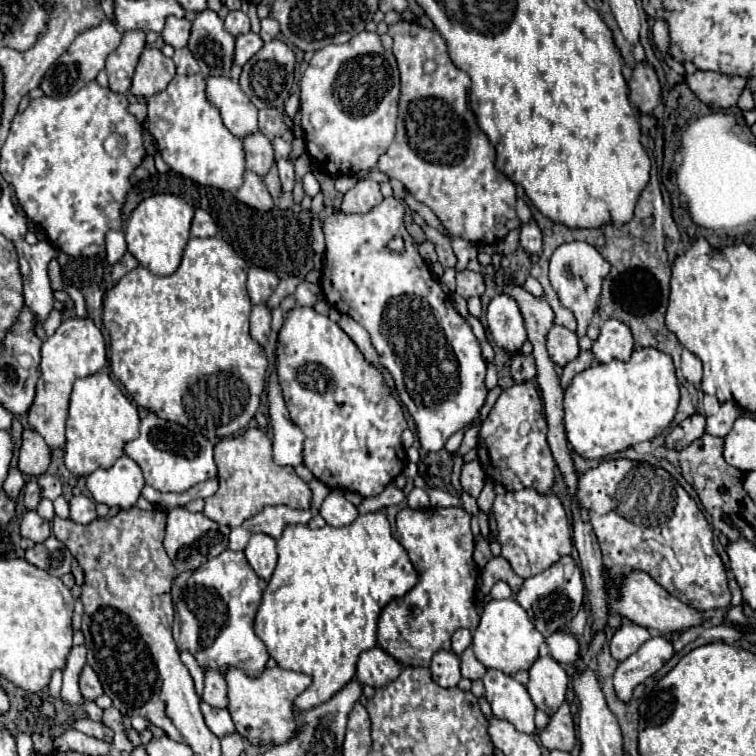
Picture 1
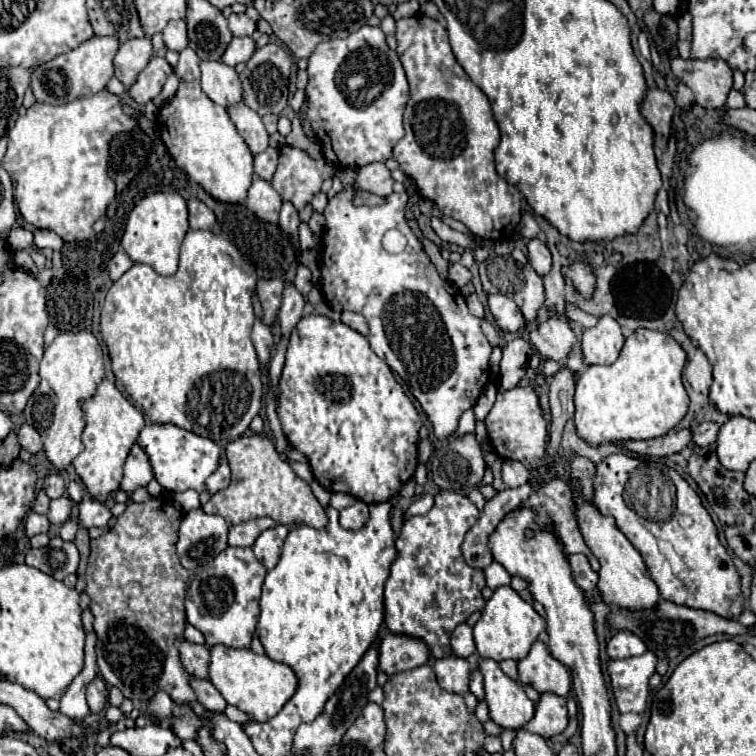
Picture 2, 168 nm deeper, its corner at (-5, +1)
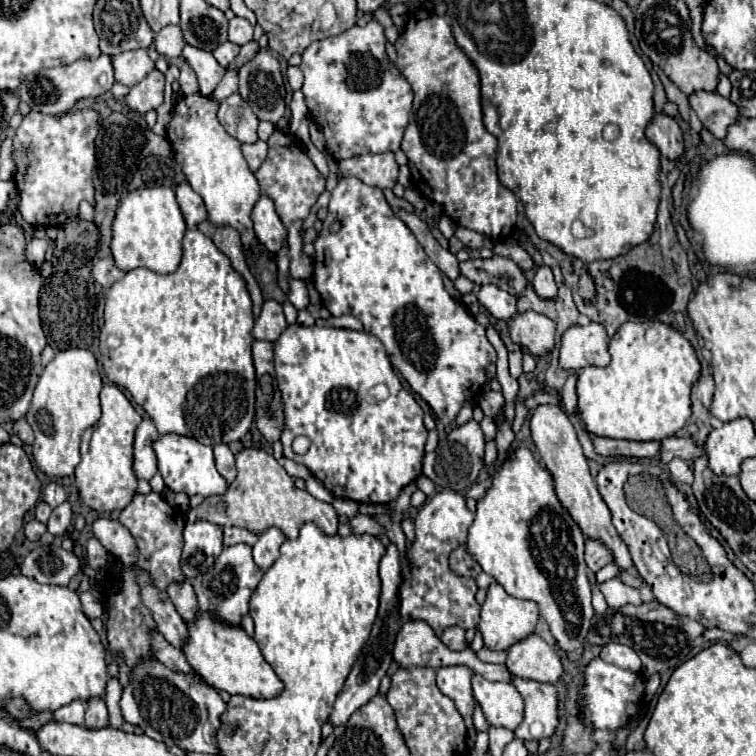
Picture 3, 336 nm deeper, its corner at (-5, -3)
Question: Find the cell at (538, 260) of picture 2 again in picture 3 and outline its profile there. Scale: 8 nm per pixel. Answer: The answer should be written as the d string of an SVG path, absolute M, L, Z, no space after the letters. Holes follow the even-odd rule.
M546 265L536 269L532 285L534 285L534 291L538 293L540 299L556 299L558 297L558 287L554 283L554 275L552 275L550 267L546 267Z

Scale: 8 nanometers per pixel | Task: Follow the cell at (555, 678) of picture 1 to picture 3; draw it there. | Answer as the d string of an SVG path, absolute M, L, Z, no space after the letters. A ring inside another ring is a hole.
M534 633L522 641L516 641L506 653L506 667L518 677L540 683L556 683L562 675L558 651Z

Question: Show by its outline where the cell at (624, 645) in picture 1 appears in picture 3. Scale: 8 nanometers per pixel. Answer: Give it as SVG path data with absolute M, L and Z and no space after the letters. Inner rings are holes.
M616 643L604 645L602 651L600 651L600 659L606 661L606 663L616 665L616 667L620 667L620 669L634 671L634 673L640 673L640 671L642 671L640 659L638 659L636 653L632 653L632 649L628 649L626 645L616 645Z

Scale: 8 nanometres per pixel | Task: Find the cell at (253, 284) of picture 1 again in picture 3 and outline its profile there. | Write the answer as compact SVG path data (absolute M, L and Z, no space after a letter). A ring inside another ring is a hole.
M266 301L264 307L262 307L262 313L260 317L256 319L254 323L254 329L252 329L252 337L254 339L260 339L260 341L270 341L274 343L282 331L288 327L286 319L284 319L284 313L282 313L282 305L276 303L276 301Z

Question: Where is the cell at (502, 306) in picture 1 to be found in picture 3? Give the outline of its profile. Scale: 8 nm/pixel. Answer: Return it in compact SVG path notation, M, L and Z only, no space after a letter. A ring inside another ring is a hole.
M482 285L478 289L478 301L486 307L486 311L502 321L508 321L512 313L516 313L516 297L496 285Z

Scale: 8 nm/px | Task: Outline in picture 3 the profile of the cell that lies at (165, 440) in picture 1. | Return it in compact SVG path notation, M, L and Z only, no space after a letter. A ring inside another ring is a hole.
M162 435L154 443L154 451L158 457L158 471L170 491L176 493L186 493L188 497L192 495L216 495L224 493L228 489L228 481L218 473L212 457L212 447L206 447L198 443L196 439L182 437L182 435Z

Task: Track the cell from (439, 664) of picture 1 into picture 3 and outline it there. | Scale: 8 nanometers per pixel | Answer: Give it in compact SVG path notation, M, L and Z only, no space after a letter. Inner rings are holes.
M458 665L458 667L440 667L438 679L436 679L438 689L454 701L456 709L464 717L464 723L468 729L466 743L470 749L474 749L474 743L476 743L476 731L472 725L472 711L474 711L474 697L472 697L472 687L470 687L472 675L474 673L468 667Z

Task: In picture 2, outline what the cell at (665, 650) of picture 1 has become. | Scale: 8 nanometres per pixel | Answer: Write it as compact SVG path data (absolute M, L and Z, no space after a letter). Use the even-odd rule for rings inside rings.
M646 651L638 657L610 661L608 673L620 713L644 713L648 699L648 679L656 671L658 657Z

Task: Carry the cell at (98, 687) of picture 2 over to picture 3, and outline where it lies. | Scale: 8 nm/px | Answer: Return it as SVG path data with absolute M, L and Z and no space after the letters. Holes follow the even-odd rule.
M90 699L86 703L86 729L102 729L108 727L108 711L104 699Z

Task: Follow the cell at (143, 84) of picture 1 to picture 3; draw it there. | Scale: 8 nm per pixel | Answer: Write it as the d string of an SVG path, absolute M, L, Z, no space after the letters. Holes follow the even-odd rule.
M154 69L130 89L124 101L132 111L138 111L142 115L152 109L158 109L164 101L164 75L158 69Z

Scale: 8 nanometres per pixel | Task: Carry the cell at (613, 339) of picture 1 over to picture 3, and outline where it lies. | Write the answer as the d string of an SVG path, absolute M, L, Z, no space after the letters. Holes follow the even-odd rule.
M590 323L590 325L574 325L570 327L560 341L560 357L558 357L558 365L560 369L566 371L578 371L582 367L588 365L608 365L610 357L608 357L608 335L604 333L604 325L600 323Z

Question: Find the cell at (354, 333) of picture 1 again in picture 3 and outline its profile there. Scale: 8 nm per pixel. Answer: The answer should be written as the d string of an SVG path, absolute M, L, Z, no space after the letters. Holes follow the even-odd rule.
M340 315L340 317L328 317L328 319L318 319L318 325L326 325L326 327L344 327L344 329L354 329L360 331L362 325L360 321L356 321L356 317L352 315Z

